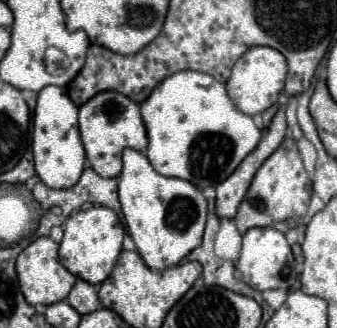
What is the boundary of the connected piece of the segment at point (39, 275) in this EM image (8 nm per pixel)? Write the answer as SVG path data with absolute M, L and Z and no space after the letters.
M36 238L28 248L24 248L16 260L16 274L20 282L20 290L28 304L54 304L66 300L72 286L76 284L76 276L70 274L58 260L58 244L52 238Z

